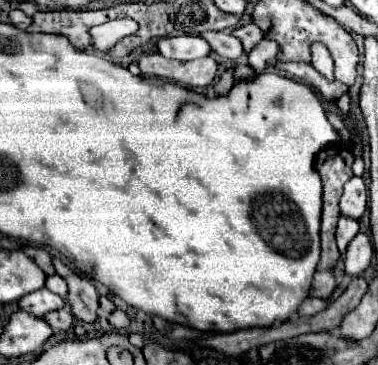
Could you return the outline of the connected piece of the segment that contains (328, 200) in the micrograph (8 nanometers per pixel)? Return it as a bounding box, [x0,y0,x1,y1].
[317,147,353,271]

